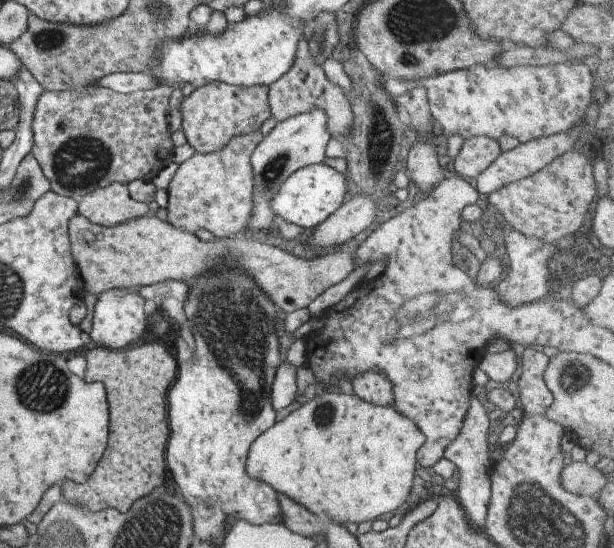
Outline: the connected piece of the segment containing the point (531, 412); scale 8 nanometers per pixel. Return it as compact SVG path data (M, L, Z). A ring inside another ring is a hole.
M526 346L522 356L519 399L521 410L529 416L545 416L554 402L554 397L545 385L543 373L547 369L550 357L541 348Z

